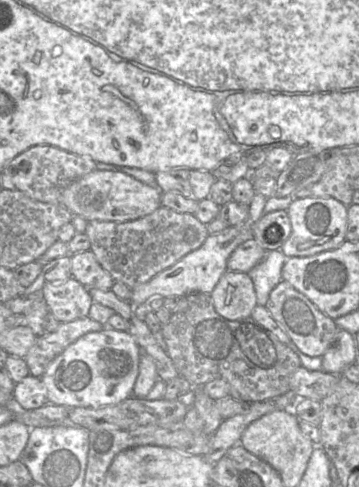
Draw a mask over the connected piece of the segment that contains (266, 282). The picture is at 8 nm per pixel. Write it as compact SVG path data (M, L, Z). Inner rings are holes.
M281 250L266 251L263 260L247 273L254 284L257 305L265 306L271 291L283 280L282 268L286 261Z

